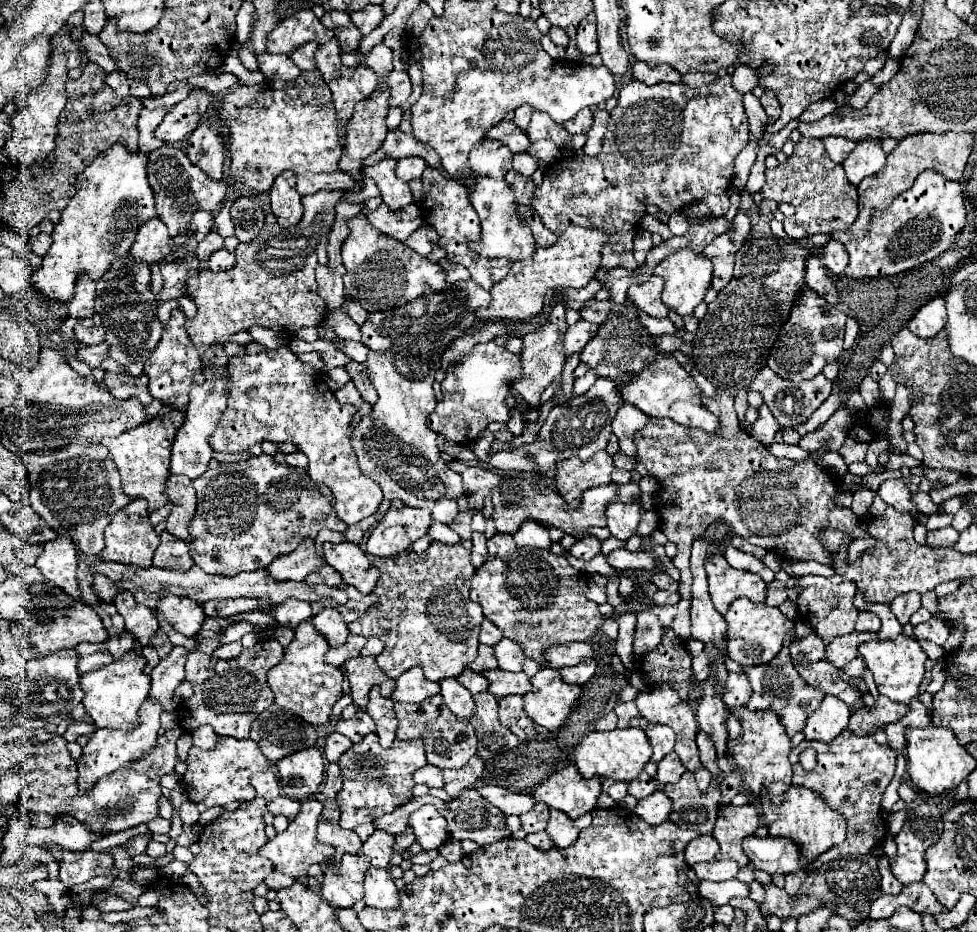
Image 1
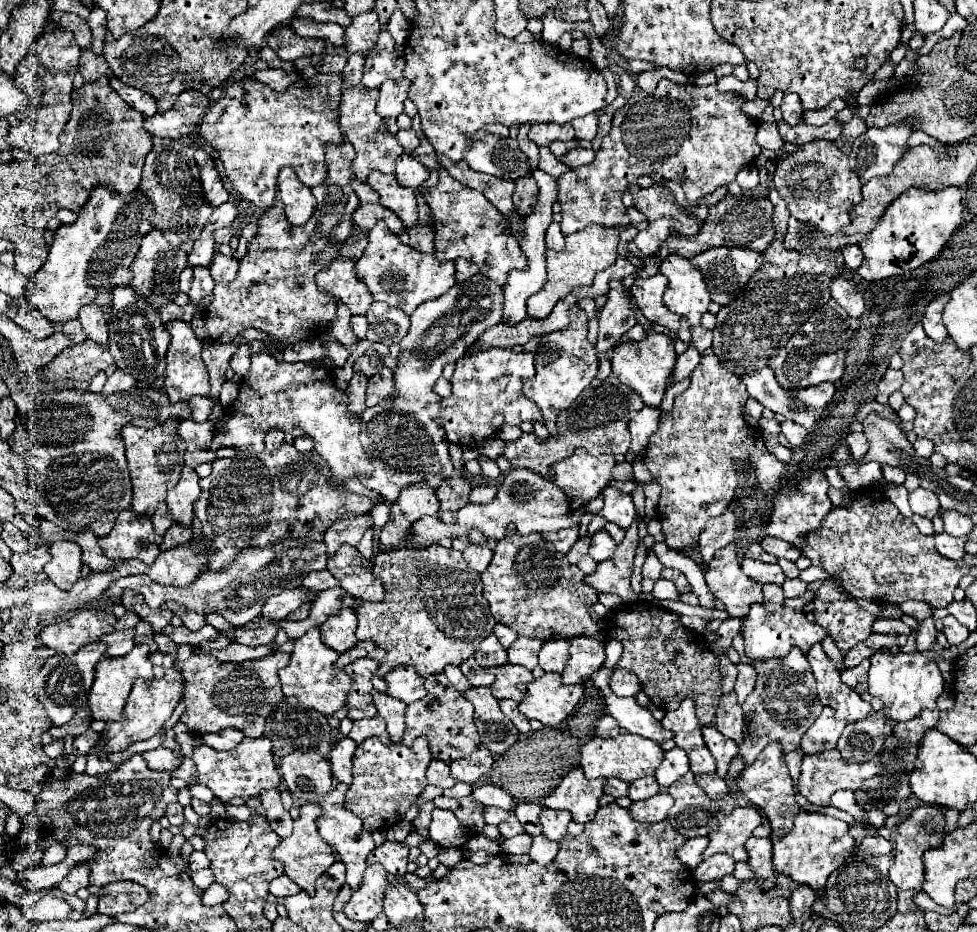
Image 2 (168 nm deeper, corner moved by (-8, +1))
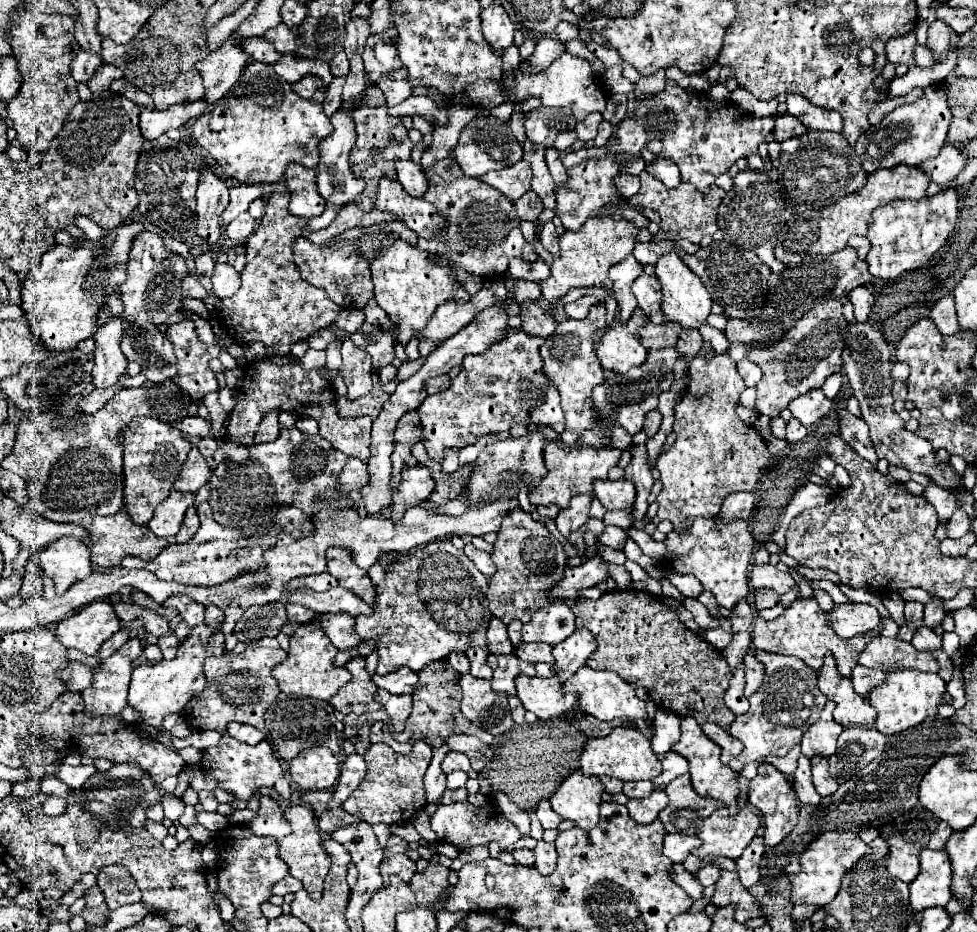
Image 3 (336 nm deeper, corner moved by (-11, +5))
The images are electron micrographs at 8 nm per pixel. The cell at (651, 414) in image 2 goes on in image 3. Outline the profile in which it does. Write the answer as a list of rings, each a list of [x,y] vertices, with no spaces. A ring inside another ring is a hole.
[[[658,409],[646,413],[646,419],[644,419],[644,433],[646,433],[648,437],[654,437],[654,435],[658,433],[658,429],[660,429],[660,423],[662,423],[662,413],[660,413]]]

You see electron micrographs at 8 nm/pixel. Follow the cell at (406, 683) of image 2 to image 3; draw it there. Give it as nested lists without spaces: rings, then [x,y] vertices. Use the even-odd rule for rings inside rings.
[[[400,667],[398,671],[392,671],[388,675],[372,675],[372,681],[380,687],[386,689],[390,693],[398,693],[398,695],[412,695],[416,691],[418,685],[418,673]]]

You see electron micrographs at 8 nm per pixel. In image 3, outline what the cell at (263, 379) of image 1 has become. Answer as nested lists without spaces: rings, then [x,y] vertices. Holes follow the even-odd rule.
[[[260,359],[256,363],[250,363],[244,369],[244,377],[240,387],[236,389],[238,401],[234,411],[228,415],[228,427],[226,427],[226,439],[238,443],[238,445],[254,445],[254,433],[258,431],[260,421],[266,413],[272,409],[278,411],[292,411],[296,415],[312,415],[320,425],[320,437],[332,443],[334,449],[358,457],[364,463],[370,459],[370,429],[372,429],[372,417],[360,417],[360,419],[344,419],[338,415],[336,407],[336,395],[330,387],[330,377],[326,377],[324,371],[312,369],[304,371],[296,363],[292,365],[274,365],[270,359]]]

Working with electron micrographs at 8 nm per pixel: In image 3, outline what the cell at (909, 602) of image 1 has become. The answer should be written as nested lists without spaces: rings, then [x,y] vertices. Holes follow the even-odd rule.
[[[906,601],[904,615],[906,615],[906,619],[908,619],[908,621],[918,621],[918,619],[922,619],[922,613],[924,613],[924,605],[922,605],[922,603]]]

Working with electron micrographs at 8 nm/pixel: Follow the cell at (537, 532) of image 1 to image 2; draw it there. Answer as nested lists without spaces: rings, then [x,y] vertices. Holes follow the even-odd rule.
[[[569,527],[569,529],[559,529],[555,533],[547,533],[547,539],[555,545],[557,551],[567,553],[571,549],[571,545],[579,539],[579,527]]]

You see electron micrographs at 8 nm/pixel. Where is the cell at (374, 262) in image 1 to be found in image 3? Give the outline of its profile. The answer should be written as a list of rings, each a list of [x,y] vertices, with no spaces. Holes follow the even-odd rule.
[[[396,239],[386,251],[380,251],[374,261],[370,263],[370,271],[372,271],[372,283],[374,283],[374,297],[376,303],[390,315],[390,319],[394,319],[398,323],[398,341],[406,343],[414,337],[414,331],[420,331],[430,315],[436,311],[436,307],[446,301],[446,299],[470,299],[468,291],[464,287],[458,287],[458,283],[454,283],[452,277],[452,265],[442,265],[438,259],[434,259],[430,253],[420,251],[412,245],[408,245],[402,239]]]

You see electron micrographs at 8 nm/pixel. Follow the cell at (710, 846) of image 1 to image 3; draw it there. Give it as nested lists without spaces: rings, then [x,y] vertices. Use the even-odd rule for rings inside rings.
[[[686,833],[666,835],[664,837],[664,855],[674,863],[682,863],[700,845],[702,845],[702,841],[698,839],[698,835],[686,835]]]

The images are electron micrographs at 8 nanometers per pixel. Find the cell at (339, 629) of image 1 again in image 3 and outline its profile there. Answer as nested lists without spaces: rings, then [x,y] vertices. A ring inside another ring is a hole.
[[[324,613],[320,615],[320,625],[330,637],[332,645],[340,651],[352,649],[362,643],[362,637],[354,631],[354,617],[346,613]]]

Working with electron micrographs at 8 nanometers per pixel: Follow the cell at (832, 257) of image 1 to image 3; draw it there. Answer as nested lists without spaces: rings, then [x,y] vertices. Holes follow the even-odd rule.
[[[850,237],[848,245],[856,249],[858,259],[866,259],[866,255],[868,255],[868,251],[870,251],[870,241],[868,241],[866,237]]]

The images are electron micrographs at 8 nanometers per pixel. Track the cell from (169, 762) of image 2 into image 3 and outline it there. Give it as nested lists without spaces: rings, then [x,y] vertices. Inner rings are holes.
[[[62,693],[54,705],[40,715],[40,725],[44,729],[44,737],[24,737],[20,743],[24,755],[24,767],[38,767],[38,765],[60,765],[66,755],[82,755],[82,757],[106,757],[114,763],[138,763],[146,769],[156,783],[162,783],[170,775],[178,775],[186,761],[180,757],[178,751],[172,747],[164,747],[160,741],[140,739],[136,729],[120,717],[98,715],[90,717],[82,711],[82,697],[78,693]]]

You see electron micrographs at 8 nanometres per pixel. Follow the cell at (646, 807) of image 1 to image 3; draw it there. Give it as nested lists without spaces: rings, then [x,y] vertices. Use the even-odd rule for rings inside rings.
[[[658,789],[642,801],[640,799],[630,799],[626,803],[626,807],[628,807],[632,819],[636,819],[638,823],[652,823],[658,817],[658,813],[666,807],[666,803],[668,803],[668,795],[662,789]]]

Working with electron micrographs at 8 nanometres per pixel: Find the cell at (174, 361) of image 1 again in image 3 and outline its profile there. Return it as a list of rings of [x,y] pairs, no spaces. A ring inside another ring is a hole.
[[[186,319],[182,323],[176,323],[168,327],[166,337],[174,345],[174,353],[178,357],[178,375],[174,377],[174,383],[186,391],[192,401],[200,401],[206,393],[218,389],[218,381],[214,371],[208,367],[210,355],[206,351],[206,345],[198,339],[194,321]]]

